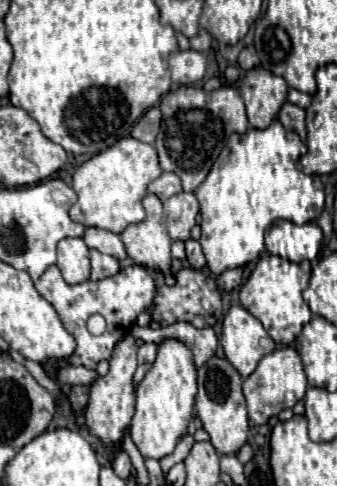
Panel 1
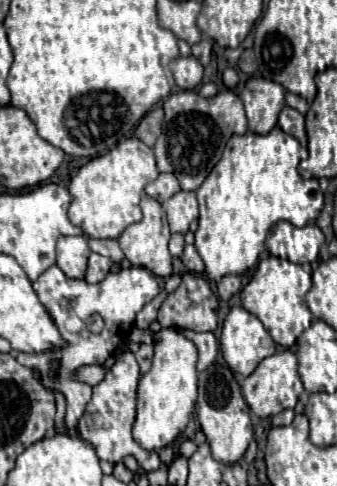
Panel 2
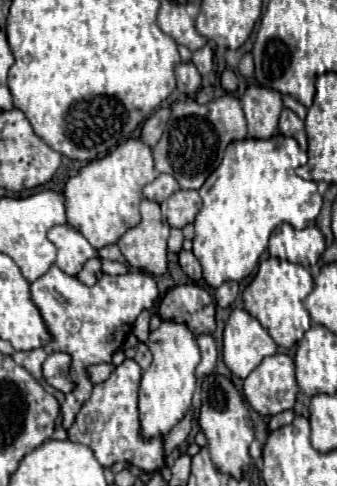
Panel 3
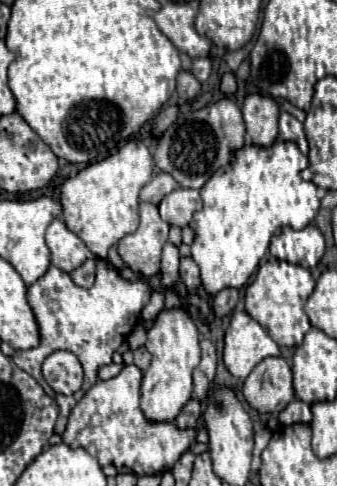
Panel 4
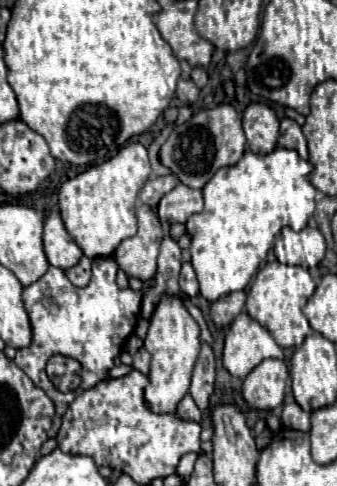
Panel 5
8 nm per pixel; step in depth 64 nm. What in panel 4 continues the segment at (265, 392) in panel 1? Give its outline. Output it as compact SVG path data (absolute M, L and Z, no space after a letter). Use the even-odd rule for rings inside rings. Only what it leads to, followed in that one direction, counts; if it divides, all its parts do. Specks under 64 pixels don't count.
M282 356L262 360L244 380L244 398L262 414L282 412L294 398L292 368L288 360Z

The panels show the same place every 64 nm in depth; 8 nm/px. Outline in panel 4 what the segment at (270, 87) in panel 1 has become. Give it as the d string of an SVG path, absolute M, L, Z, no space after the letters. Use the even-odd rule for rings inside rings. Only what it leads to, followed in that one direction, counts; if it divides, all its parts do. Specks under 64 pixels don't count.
M248 94L242 104L246 132L254 144L272 144L278 136L278 102L272 96Z

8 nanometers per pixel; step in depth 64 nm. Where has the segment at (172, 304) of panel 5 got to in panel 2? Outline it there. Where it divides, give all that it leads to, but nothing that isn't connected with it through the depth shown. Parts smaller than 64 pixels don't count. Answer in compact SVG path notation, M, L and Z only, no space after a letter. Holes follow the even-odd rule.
M164 328L154 336L152 368L138 382L138 410L132 428L134 440L150 452L158 452L180 436L196 406L196 346L176 328Z

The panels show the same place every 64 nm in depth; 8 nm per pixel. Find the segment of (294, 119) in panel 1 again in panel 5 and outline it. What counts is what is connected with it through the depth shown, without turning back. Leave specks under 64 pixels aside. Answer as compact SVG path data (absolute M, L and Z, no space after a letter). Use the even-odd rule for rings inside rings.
M284 118L280 122L278 144L284 144L284 148L296 148L296 152L300 152L300 156L304 156L304 160L308 158L306 138L302 134L302 128L294 120L290 120L290 118Z

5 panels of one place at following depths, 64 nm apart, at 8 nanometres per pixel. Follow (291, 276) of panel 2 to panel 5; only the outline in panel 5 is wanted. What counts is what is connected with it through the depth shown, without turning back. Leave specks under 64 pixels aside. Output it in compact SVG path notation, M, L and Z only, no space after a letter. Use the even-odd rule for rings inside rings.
M268 262L258 270L250 286L250 292L246 298L246 312L272 334L278 346L298 348L304 342L304 336L312 330L306 316L302 314L302 308L312 296L314 288L316 284L308 274L308 270L300 266L280 264L280 262Z

